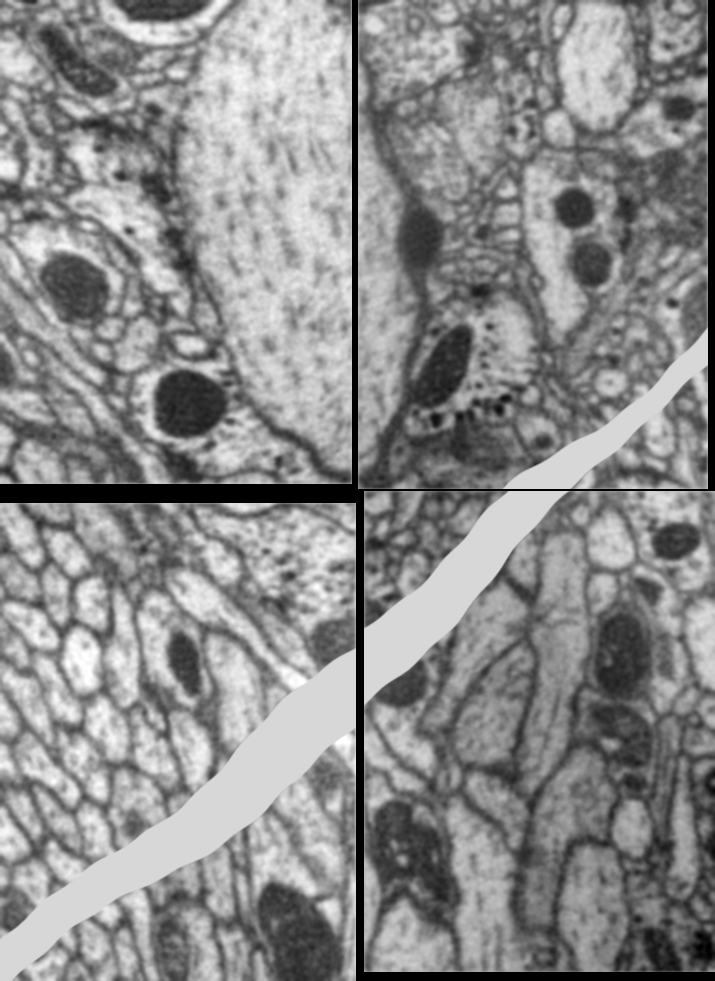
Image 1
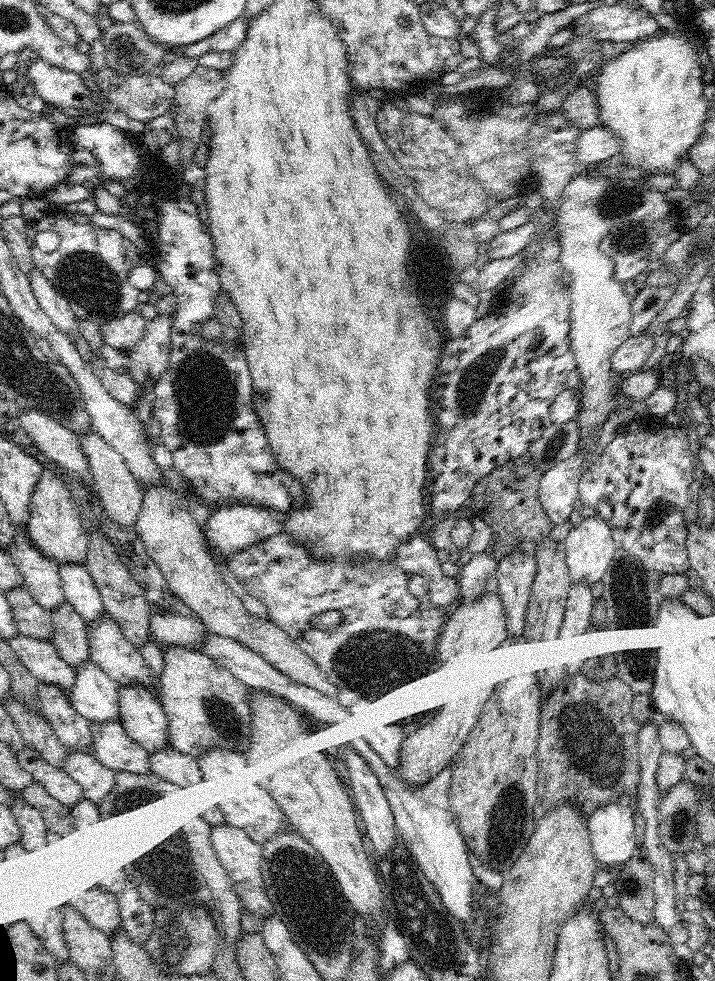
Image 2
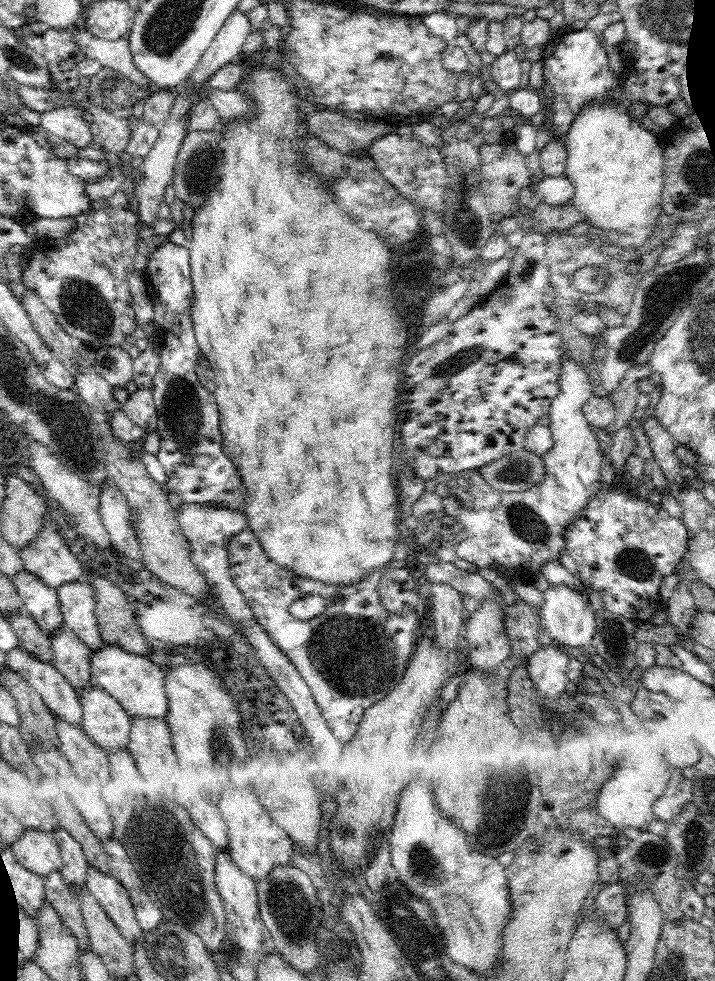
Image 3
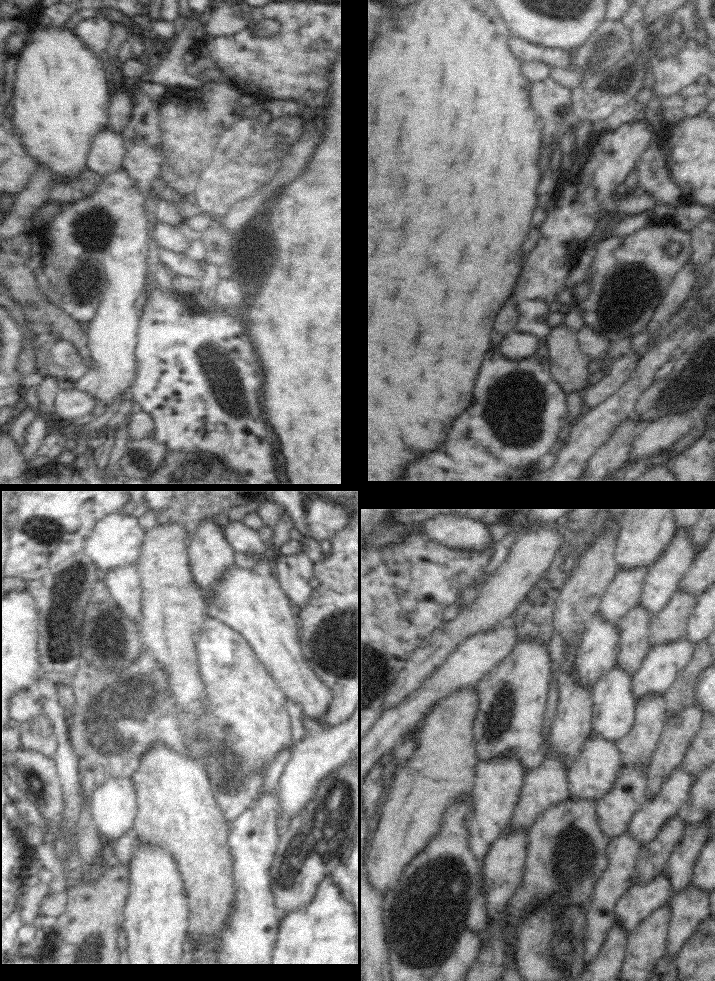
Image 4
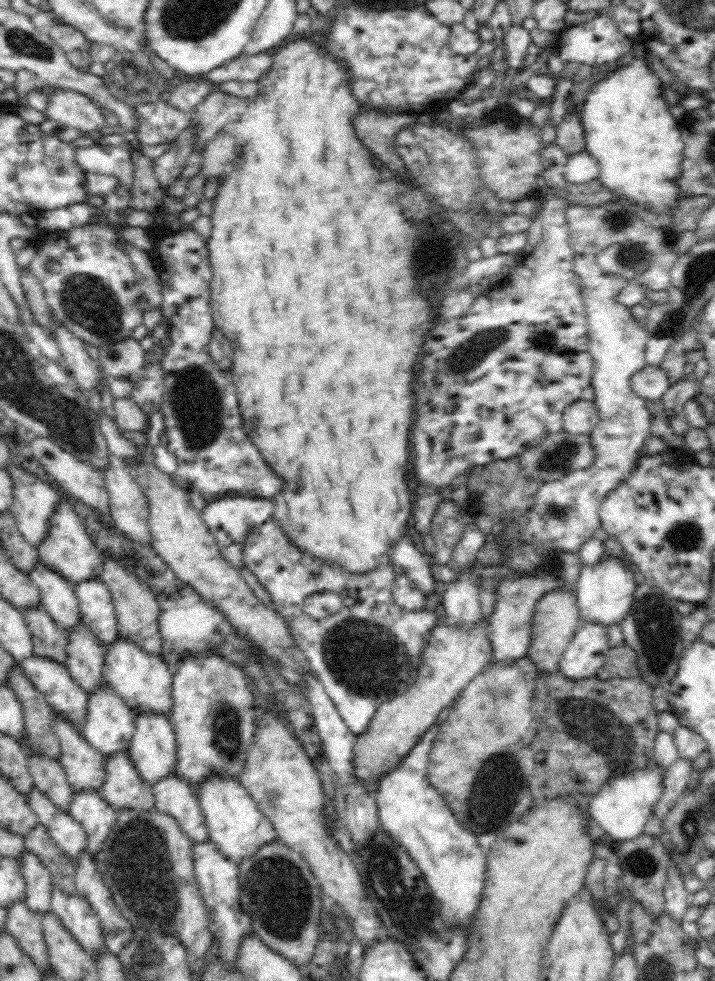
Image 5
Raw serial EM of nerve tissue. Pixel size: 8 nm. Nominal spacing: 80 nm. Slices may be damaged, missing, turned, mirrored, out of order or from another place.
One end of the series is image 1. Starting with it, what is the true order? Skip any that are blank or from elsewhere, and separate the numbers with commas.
1, 4, 2, 5, 3

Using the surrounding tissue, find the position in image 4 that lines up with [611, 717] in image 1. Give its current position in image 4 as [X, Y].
[122, 699]

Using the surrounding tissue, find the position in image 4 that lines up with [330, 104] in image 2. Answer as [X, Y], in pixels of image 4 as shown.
[396, 115]

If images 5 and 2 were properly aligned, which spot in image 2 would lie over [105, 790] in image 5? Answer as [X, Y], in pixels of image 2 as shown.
[103, 763]

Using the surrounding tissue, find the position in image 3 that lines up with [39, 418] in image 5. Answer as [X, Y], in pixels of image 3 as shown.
[36, 418]

